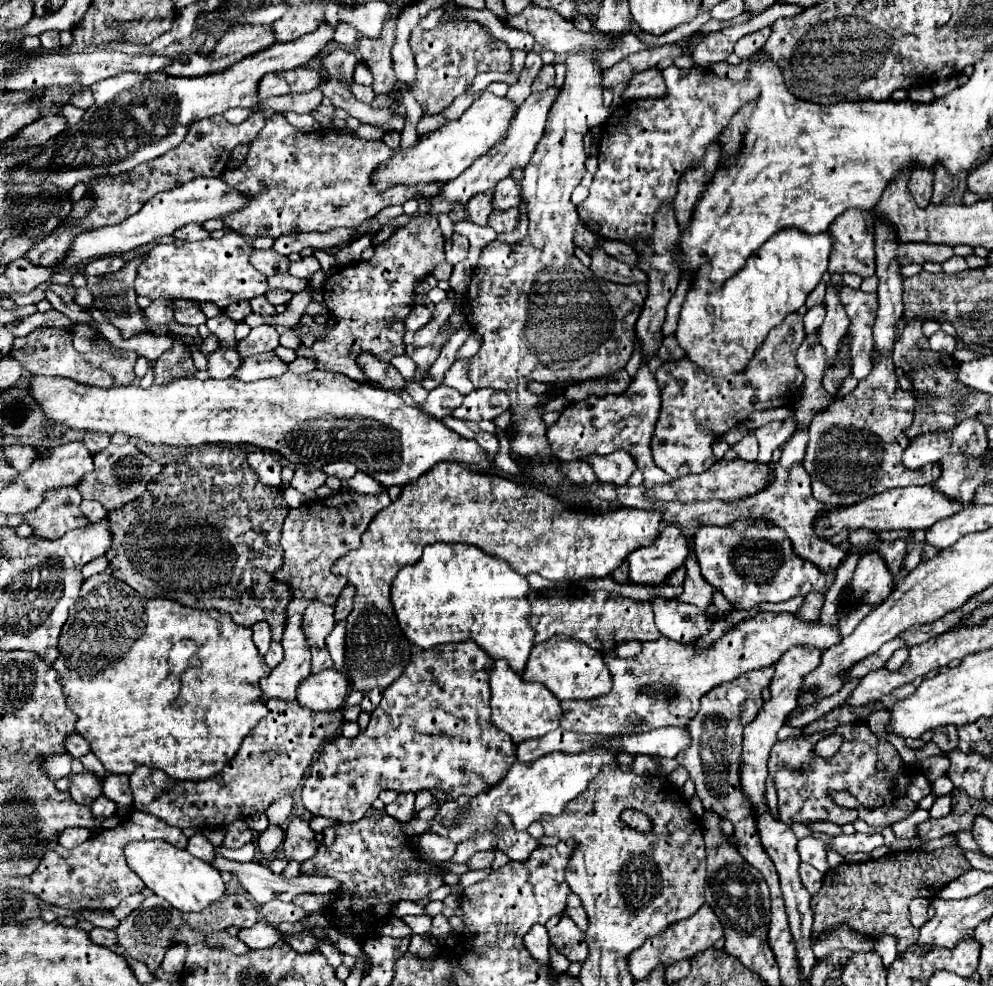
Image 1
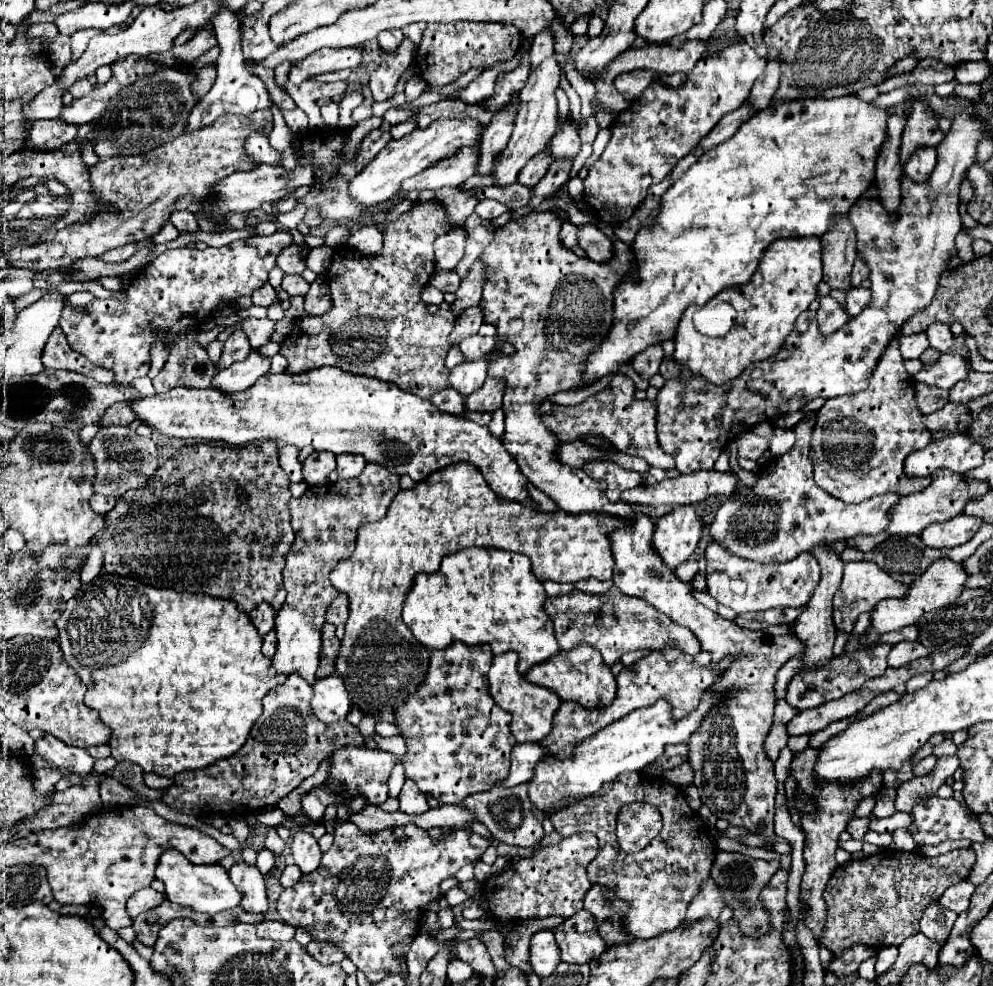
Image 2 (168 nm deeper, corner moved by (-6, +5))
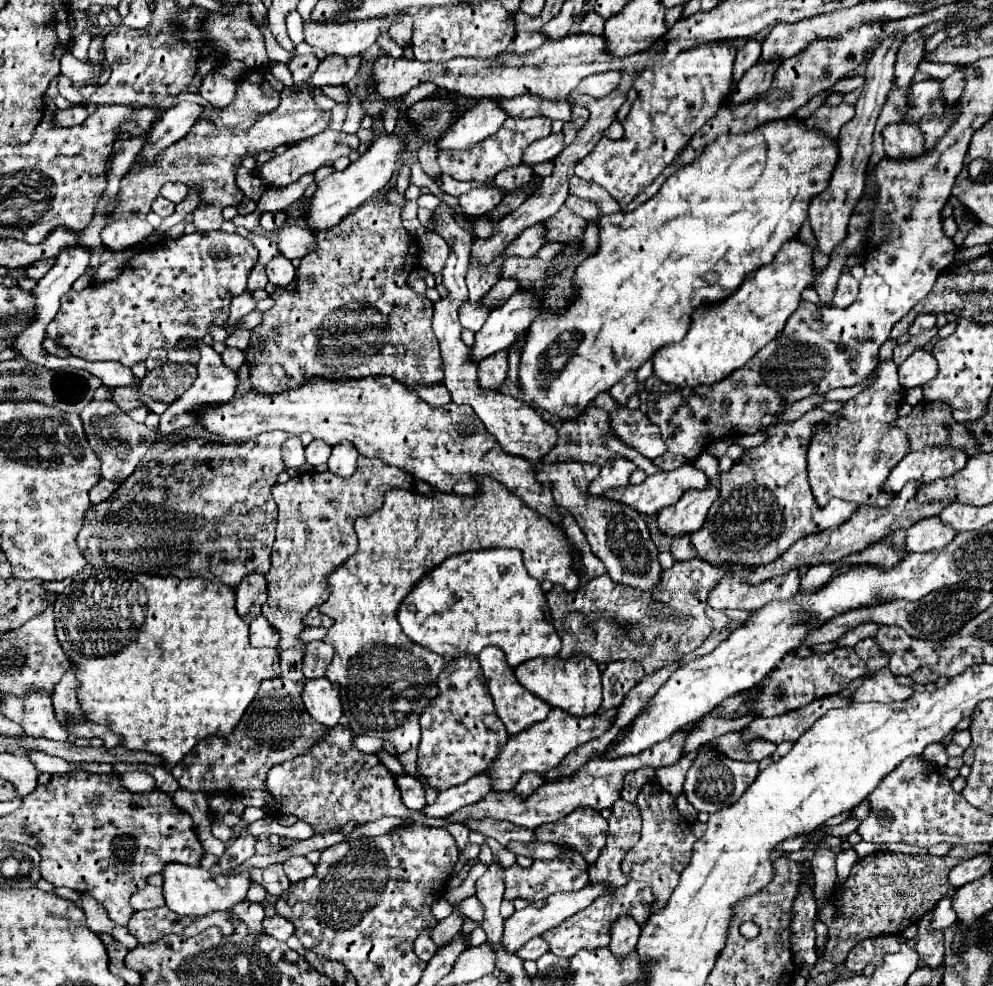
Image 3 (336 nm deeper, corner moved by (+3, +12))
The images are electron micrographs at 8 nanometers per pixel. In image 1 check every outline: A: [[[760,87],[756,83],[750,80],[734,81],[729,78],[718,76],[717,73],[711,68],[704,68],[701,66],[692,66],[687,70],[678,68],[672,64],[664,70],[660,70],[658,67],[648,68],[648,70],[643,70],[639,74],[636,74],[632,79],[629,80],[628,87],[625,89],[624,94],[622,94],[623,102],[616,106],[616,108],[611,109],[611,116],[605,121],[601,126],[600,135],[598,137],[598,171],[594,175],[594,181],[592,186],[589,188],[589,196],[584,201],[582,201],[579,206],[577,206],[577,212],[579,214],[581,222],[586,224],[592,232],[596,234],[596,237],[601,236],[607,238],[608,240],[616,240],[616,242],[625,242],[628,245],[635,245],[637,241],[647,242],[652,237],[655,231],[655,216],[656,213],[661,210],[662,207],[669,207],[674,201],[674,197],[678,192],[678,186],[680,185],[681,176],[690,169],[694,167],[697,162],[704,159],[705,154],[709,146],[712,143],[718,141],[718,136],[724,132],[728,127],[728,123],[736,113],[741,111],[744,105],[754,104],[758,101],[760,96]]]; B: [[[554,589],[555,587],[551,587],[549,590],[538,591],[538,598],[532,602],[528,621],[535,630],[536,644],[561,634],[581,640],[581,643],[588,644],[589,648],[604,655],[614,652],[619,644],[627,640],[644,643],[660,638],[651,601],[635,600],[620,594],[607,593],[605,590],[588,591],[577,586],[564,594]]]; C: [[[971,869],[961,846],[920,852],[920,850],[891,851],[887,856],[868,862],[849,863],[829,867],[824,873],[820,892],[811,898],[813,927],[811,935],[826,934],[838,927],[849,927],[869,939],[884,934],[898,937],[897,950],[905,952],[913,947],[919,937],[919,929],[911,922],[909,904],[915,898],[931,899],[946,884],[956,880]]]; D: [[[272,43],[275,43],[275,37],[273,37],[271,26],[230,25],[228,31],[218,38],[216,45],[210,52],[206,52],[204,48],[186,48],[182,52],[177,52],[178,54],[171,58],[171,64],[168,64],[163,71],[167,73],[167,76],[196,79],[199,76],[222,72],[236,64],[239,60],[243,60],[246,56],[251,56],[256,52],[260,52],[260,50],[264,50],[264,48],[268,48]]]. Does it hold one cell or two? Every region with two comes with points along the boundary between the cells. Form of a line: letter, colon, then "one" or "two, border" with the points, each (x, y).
A: two, border (662, 70), (661, 74), (666, 87), (666, 92), (662, 97), (643, 97), (623, 101)
B: one
C: one
D: one

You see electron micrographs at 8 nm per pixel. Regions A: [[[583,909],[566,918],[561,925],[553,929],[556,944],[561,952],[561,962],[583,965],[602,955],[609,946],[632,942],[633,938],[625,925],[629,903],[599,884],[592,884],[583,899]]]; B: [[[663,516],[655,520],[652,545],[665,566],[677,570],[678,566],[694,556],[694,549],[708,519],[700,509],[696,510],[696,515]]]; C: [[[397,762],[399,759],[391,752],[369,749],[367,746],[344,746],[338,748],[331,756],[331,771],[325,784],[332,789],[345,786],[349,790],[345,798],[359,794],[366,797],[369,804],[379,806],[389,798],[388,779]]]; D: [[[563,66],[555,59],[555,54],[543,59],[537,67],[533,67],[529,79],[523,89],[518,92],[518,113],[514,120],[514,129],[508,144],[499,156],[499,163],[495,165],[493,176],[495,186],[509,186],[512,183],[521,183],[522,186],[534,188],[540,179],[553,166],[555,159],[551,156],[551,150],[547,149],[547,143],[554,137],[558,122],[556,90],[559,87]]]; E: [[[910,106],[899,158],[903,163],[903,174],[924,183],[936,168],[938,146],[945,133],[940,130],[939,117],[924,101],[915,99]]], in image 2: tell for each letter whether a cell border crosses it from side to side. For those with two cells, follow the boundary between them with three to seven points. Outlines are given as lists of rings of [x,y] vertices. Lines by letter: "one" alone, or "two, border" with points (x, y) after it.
A: two, border (583, 907), (594, 917), (598, 934), (609, 945)
B: one
C: one
D: two, border (546, 148), (540, 150), (518, 172), (517, 181)
E: two, border (937, 148), (934, 146), (918, 146), (903, 164)

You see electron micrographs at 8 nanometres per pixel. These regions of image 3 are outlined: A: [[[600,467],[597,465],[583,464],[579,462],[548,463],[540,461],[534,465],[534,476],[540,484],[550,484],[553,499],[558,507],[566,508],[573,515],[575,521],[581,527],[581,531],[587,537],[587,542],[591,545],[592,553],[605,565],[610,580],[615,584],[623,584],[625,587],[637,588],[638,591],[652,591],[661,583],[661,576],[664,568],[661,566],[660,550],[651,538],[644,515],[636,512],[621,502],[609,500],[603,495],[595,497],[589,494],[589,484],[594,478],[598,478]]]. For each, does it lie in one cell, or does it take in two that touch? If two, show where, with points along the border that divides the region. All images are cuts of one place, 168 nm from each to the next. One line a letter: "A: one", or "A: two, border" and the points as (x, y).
A: one

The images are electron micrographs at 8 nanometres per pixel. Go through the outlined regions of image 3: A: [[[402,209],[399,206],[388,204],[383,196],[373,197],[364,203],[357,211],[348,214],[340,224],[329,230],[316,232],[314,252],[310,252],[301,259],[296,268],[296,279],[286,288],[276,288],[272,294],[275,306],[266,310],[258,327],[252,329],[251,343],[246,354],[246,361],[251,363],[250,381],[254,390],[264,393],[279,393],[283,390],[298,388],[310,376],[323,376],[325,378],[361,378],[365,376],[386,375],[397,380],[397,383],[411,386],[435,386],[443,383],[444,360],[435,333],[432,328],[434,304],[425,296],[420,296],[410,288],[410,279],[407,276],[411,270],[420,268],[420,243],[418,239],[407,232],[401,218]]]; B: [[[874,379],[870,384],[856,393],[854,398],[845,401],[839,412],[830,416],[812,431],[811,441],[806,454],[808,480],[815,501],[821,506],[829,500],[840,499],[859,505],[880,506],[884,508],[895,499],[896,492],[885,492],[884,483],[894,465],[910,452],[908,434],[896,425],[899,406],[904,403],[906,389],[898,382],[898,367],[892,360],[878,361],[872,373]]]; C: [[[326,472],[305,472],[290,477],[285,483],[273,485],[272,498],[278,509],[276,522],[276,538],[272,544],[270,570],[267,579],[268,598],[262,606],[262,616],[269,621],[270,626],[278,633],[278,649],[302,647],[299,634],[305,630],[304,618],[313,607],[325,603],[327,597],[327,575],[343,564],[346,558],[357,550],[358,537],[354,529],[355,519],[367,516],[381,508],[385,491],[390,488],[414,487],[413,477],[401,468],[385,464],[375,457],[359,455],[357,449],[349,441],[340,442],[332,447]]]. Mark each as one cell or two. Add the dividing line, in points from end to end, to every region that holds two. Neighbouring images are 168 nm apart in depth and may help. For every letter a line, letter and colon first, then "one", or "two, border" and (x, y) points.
A: one
B: one
C: two, border (360, 455), (357, 458), (354, 472), (348, 476), (339, 476), (329, 470)

